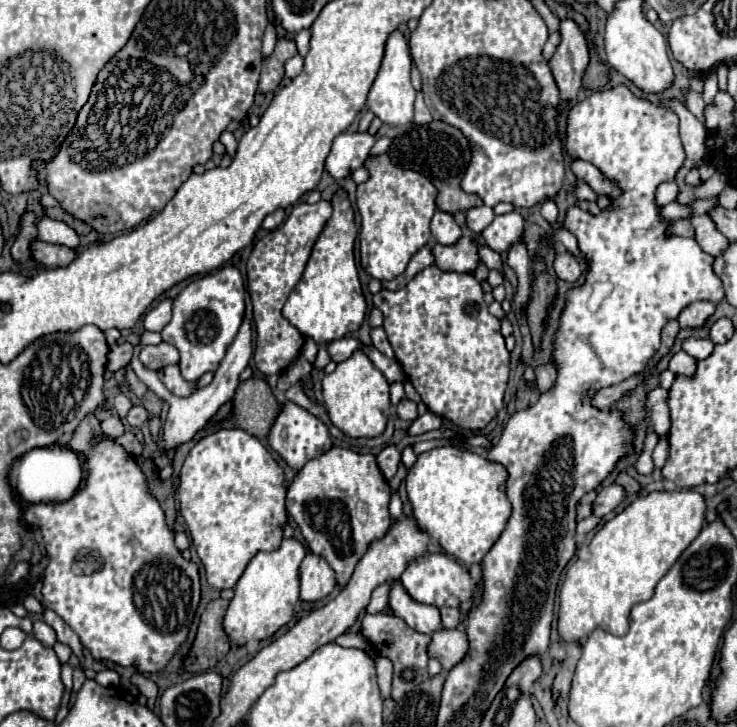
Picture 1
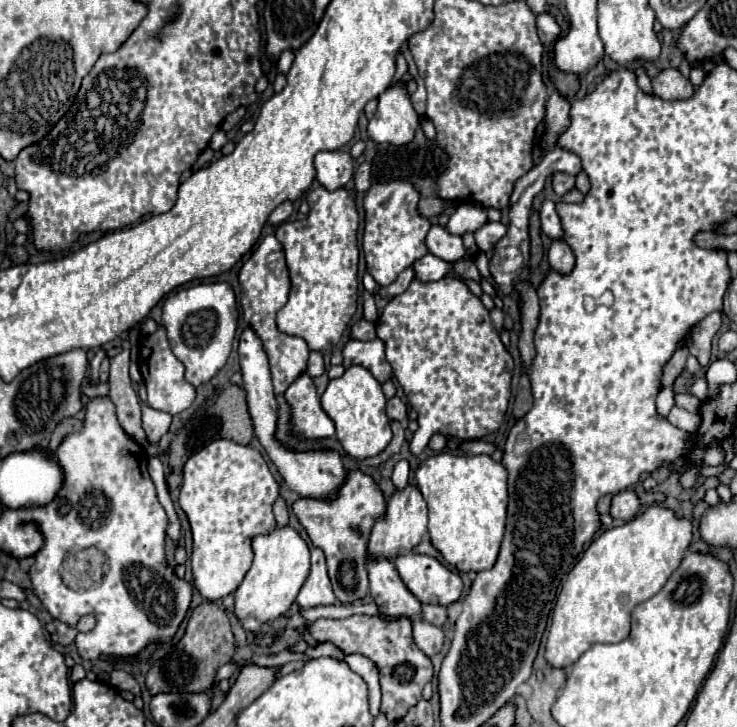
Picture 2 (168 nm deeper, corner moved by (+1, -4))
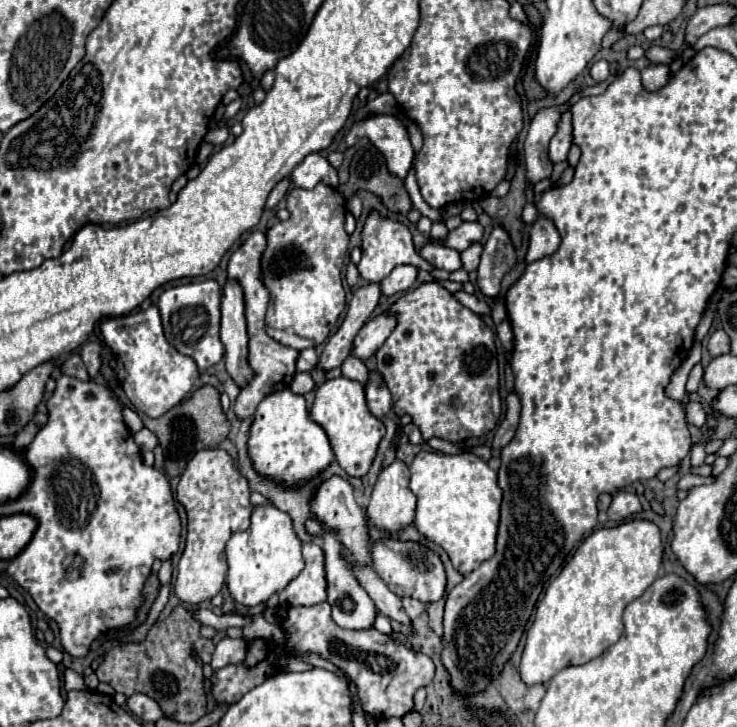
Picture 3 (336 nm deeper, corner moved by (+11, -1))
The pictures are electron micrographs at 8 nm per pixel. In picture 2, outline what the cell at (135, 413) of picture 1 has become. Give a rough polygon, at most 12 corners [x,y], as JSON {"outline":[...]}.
{"outline":[[143,383],[138,384],[142,400],[142,427],[149,444],[157,446],[171,426],[171,416],[147,404]]}

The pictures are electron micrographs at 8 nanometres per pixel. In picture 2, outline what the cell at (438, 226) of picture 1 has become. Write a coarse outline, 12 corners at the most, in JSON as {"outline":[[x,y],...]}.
{"outline":[[439,224],[427,232],[425,246],[445,262],[465,256],[461,236]]}

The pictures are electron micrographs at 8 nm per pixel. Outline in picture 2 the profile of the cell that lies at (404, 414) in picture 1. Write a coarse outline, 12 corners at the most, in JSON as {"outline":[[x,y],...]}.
{"outline":[[399,396],[387,400],[389,420],[405,420],[407,406]]}

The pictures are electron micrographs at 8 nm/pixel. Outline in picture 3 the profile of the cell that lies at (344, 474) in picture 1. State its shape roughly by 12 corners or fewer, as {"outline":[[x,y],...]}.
{"outline":[[309,517],[305,531],[325,553],[327,603],[345,629],[367,629],[375,605],[341,541]]}

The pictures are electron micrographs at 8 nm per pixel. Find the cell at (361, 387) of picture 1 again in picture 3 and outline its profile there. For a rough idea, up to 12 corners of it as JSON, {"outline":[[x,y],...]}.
{"outline":[[295,373],[295,393],[315,391],[311,419],[353,477],[375,459],[385,425],[365,387],[347,377],[317,385]]}

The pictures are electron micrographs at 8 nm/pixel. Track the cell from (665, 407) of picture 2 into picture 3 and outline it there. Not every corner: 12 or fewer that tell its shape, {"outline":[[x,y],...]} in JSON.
{"outline":[[693,349],[673,373],[665,395],[683,401],[687,375],[699,361],[699,349]]}

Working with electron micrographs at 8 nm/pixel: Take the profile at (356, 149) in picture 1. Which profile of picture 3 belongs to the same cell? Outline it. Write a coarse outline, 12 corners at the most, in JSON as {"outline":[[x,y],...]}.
{"outline":[[321,153],[307,155],[291,173],[301,189],[339,185],[337,169]]}

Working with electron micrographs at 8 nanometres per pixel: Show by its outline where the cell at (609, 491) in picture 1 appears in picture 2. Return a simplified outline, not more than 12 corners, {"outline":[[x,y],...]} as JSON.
{"outline":[[633,490],[613,496],[611,516],[629,522],[641,508]]}

